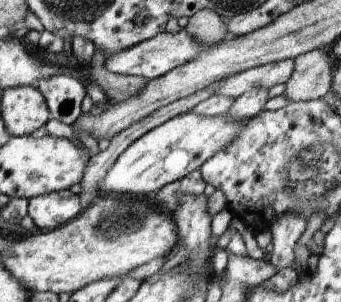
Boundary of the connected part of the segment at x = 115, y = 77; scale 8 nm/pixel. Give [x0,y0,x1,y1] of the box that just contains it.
[89,49,149,102]

